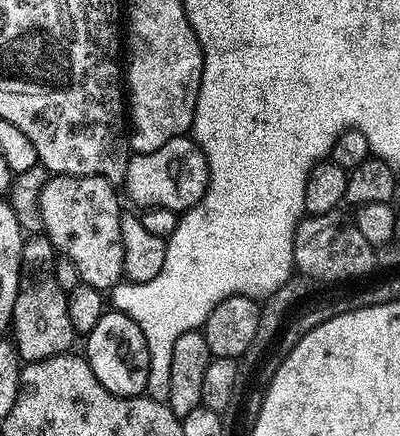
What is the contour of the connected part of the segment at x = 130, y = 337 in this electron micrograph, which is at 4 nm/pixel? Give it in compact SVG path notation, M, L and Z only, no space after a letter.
M107 310L103 312L100 322L85 337L86 361L92 366L92 374L108 390L117 396L141 396L145 393L148 382L148 342L144 342L144 334L140 334L140 326L132 322L132 318L124 312Z

